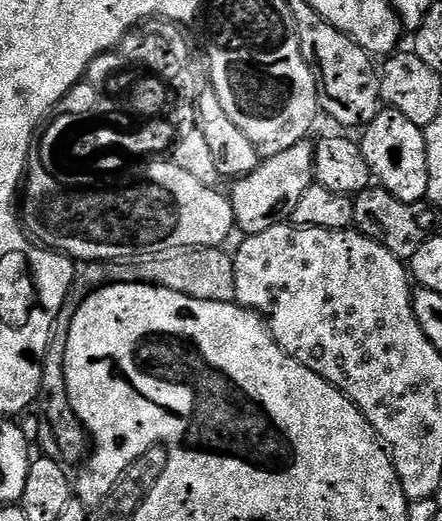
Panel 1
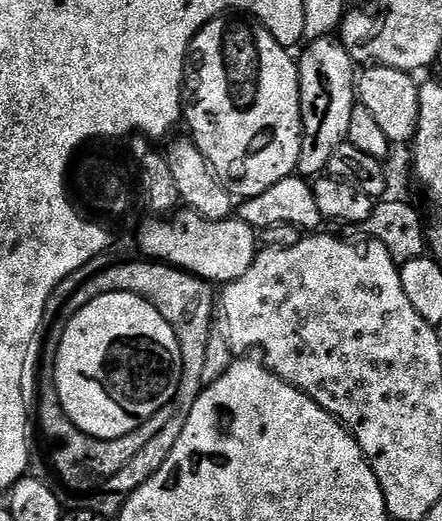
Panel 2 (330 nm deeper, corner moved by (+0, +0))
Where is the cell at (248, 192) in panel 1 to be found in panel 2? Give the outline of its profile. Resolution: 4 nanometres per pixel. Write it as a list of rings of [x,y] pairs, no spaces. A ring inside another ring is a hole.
[[[339,39],[314,40],[307,45],[304,53],[299,53],[300,65],[300,153],[296,163],[296,172],[305,178],[316,178],[327,169],[330,158],[334,158],[334,150],[342,146],[348,138],[350,118],[358,106],[356,82],[358,68],[352,55],[344,49]]]

